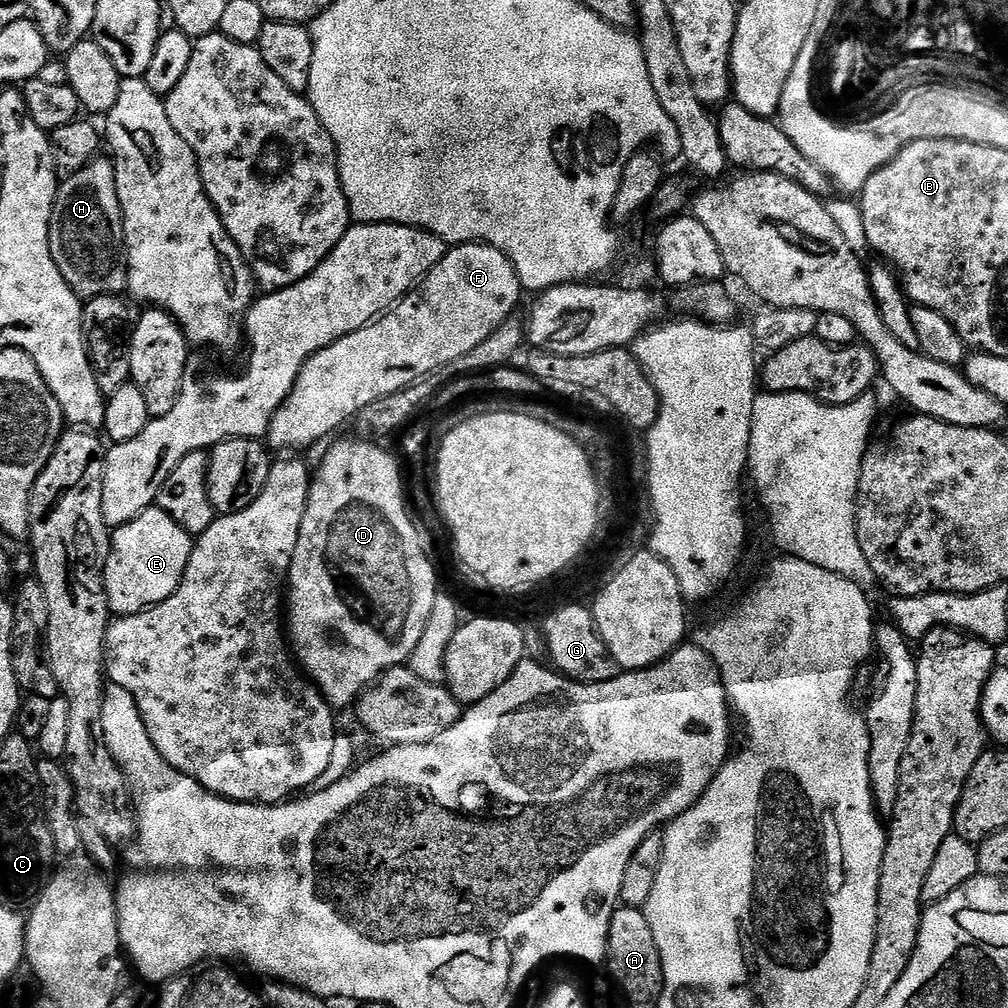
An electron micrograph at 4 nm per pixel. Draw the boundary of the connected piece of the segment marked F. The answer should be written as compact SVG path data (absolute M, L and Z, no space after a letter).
M457 244L449 247L427 276L397 304L393 304L379 320L362 330L346 334L338 342L318 350L302 366L288 397L278 406L270 422L266 444L276 454L296 454L299 448L308 448L319 440L327 441L332 431L348 419L359 417L370 402L378 402L386 394L400 392L423 376L438 371L442 366L470 354L474 346L486 342L503 320L509 319L520 300L522 289L516 267L489 244Z

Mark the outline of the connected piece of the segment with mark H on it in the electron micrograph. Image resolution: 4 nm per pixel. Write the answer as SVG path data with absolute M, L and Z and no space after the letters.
M111 159L92 160L73 176L59 181L50 226L50 254L58 270L62 270L70 290L74 290L81 301L120 294L127 289L124 219L116 189L116 166Z

